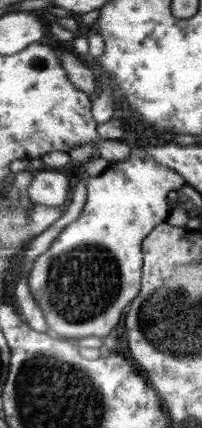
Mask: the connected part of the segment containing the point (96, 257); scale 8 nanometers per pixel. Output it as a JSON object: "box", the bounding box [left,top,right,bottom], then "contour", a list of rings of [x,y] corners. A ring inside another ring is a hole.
{"box":[28,147,186,339],"contour":[[[134,147],[131,151],[131,155],[129,155],[125,161],[108,164],[105,170],[98,176],[86,176],[86,178],[87,199],[83,212],[81,212],[77,220],[69,223],[66,228],[62,229],[61,233],[51,243],[49,249],[45,251],[45,253],[37,256],[32,264],[32,268],[28,270],[28,284],[31,296],[43,310],[43,315],[46,317],[46,322],[50,327],[51,333],[55,333],[64,339],[89,337],[93,335],[95,335],[95,337],[105,337],[105,335],[109,335],[109,331],[111,331],[113,327],[117,327],[117,323],[121,321],[123,307],[127,307],[127,305],[137,297],[137,293],[139,293],[141,289],[142,265],[144,264],[142,241],[156,225],[169,221],[169,212],[172,205],[167,199],[167,193],[169,193],[169,191],[181,189],[183,185],[186,184],[183,177],[176,171],[163,165],[157,165],[155,161],[151,161],[151,157],[139,147]]]}

